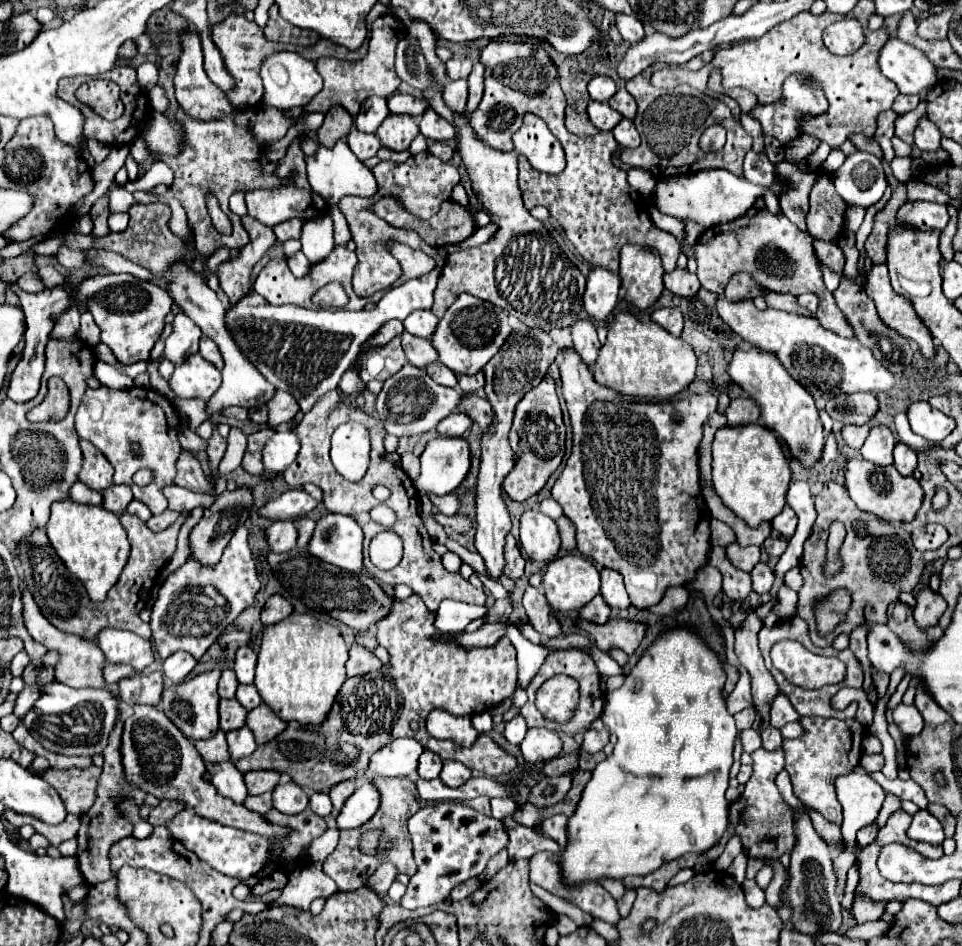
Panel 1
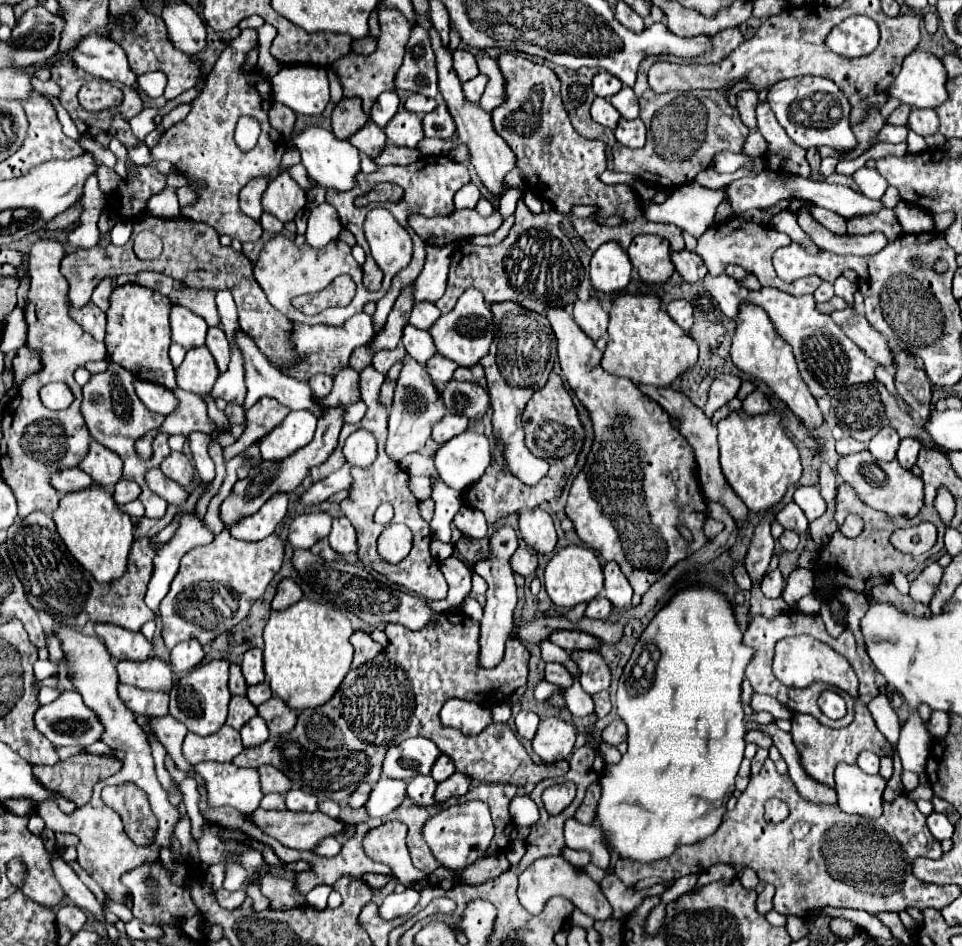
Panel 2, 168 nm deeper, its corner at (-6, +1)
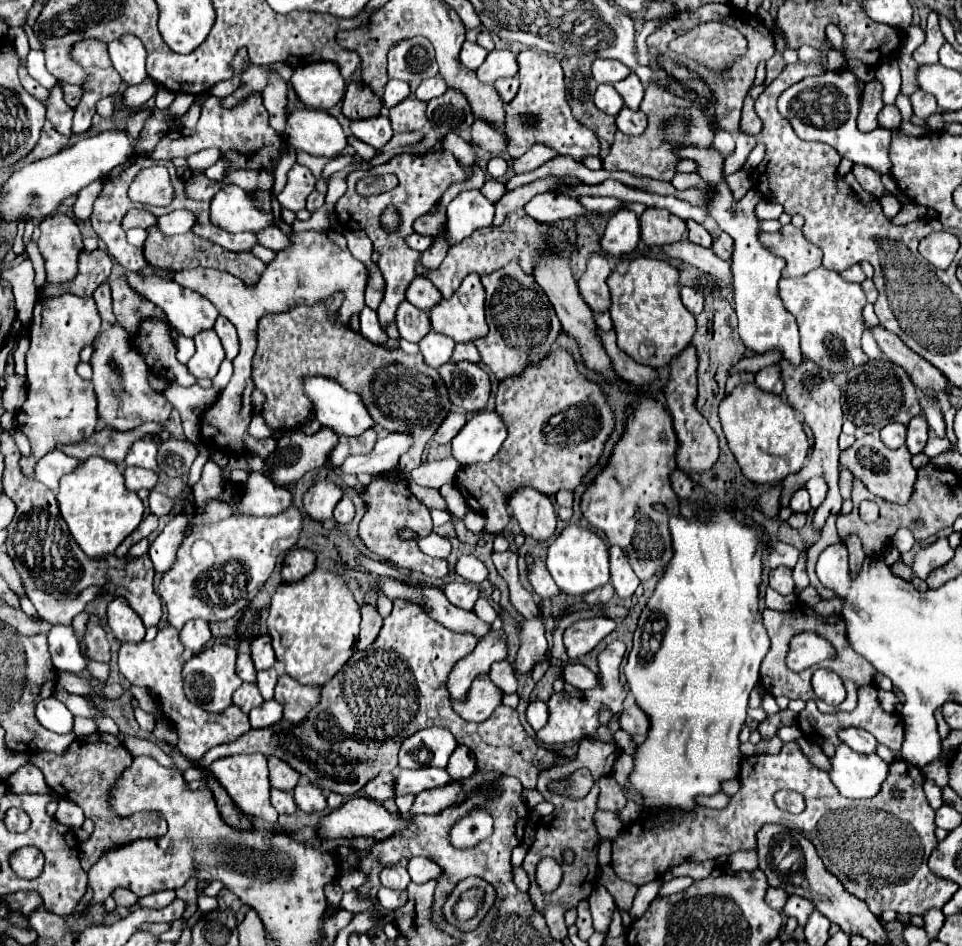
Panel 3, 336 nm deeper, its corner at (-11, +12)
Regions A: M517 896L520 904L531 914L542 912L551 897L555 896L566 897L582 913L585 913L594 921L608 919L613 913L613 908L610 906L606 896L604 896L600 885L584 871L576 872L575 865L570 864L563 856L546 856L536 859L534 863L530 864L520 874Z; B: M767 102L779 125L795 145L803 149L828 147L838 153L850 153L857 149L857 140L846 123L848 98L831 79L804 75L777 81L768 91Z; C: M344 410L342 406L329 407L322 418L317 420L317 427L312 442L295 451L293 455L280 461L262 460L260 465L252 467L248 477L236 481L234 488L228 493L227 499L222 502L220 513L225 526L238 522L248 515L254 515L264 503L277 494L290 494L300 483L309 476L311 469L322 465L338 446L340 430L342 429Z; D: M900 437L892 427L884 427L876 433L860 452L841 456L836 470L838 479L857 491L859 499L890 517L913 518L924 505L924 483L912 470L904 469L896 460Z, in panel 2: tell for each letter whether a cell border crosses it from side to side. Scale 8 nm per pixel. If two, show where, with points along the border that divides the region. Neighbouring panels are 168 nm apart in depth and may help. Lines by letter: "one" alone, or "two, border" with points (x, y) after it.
A: one
B: one
C: one
D: two, border (867, 446), (869, 451), (880, 460), (895, 459)

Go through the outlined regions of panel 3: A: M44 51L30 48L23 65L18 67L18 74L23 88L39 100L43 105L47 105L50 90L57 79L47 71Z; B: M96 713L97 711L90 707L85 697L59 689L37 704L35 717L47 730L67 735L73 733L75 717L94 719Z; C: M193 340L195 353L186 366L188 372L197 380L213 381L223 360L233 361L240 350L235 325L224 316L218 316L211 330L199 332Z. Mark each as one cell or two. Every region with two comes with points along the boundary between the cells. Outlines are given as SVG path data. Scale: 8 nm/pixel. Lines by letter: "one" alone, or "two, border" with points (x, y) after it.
A: two, border (22, 65), (32, 77), (49, 90)
B: two, border (53, 695), (65, 706), (76, 716)
C: two, border (212, 329), (219, 338), (226, 358)

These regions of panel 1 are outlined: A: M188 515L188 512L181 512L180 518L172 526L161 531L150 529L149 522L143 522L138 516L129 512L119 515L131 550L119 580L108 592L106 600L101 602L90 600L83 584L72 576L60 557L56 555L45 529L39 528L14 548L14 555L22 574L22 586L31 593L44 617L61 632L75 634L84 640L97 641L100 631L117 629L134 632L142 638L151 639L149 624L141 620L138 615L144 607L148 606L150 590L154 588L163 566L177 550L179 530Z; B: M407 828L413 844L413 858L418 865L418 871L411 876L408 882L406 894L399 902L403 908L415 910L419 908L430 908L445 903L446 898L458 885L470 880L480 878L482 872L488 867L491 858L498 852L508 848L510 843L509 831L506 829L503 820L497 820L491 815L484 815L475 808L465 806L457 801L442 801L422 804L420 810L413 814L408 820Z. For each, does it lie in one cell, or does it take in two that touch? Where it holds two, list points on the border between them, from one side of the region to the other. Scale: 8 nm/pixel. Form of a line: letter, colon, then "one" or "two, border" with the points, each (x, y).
A: one
B: one

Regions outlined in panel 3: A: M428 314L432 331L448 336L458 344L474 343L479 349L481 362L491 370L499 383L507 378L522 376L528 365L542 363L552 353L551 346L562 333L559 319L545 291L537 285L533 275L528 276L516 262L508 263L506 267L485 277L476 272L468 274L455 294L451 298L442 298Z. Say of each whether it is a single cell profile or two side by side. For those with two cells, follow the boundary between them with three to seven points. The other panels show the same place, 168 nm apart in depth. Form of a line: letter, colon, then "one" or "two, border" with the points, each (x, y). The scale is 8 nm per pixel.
A: two, border (482, 277), (481, 283), (485, 291), (487, 332), (474, 343)

